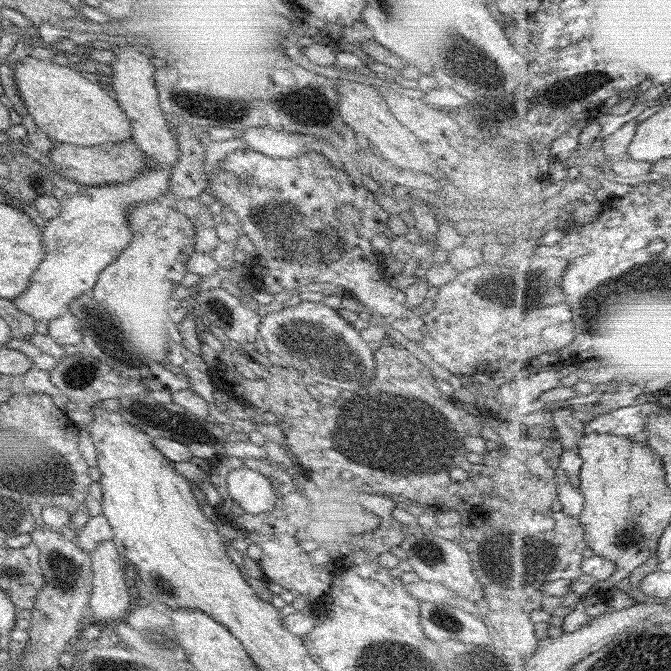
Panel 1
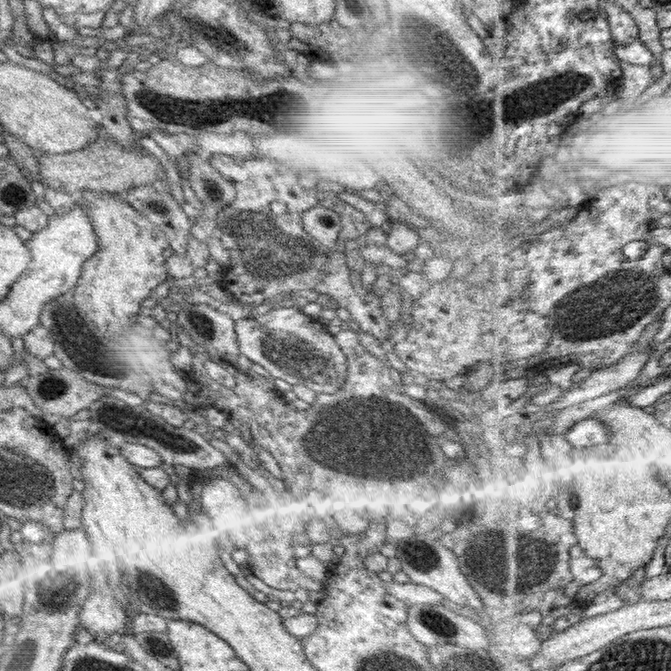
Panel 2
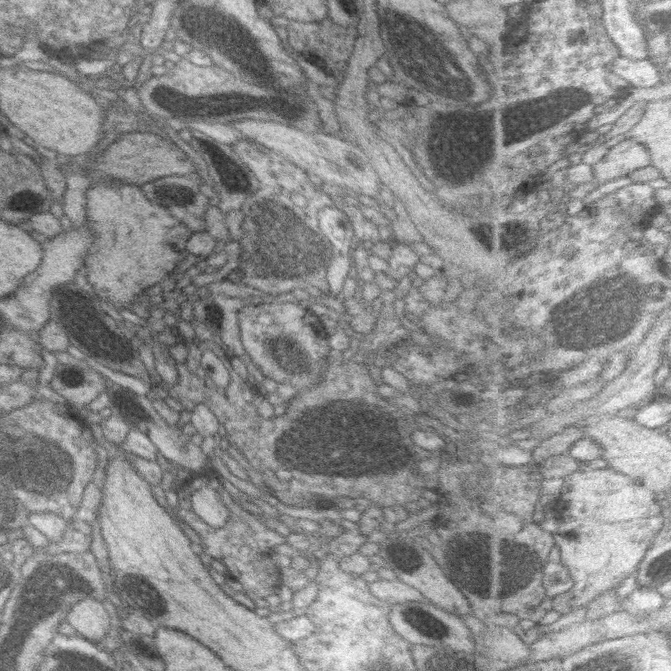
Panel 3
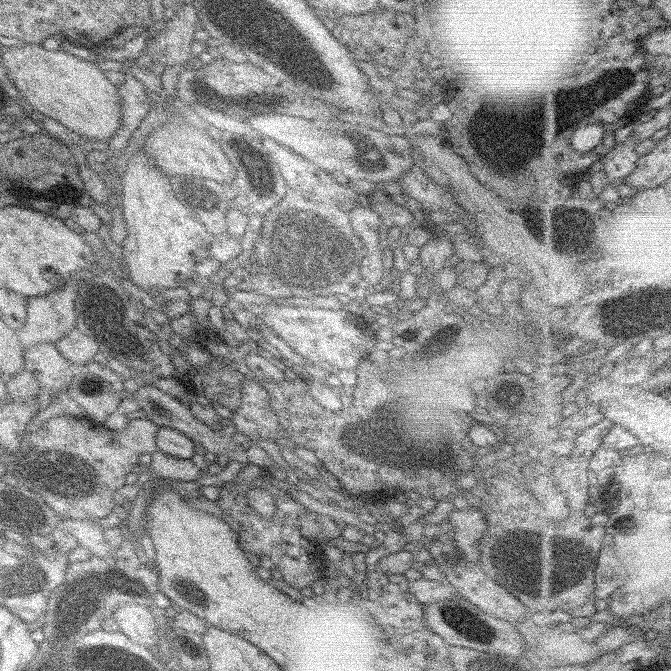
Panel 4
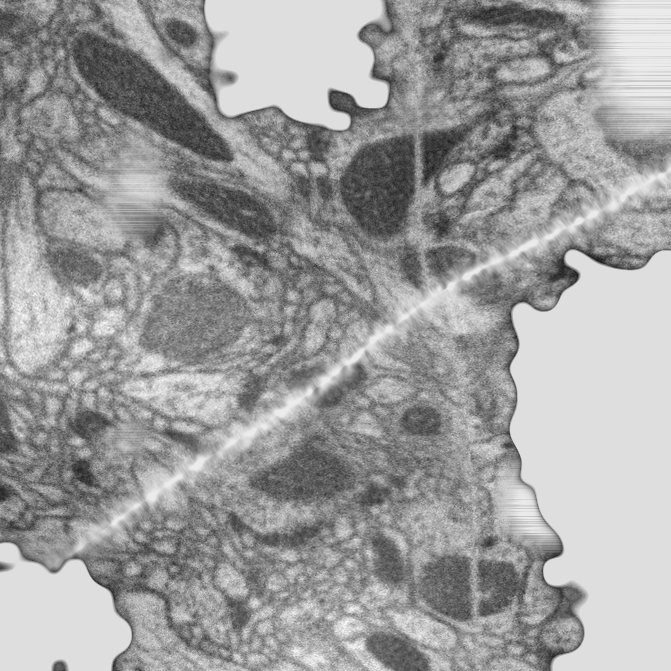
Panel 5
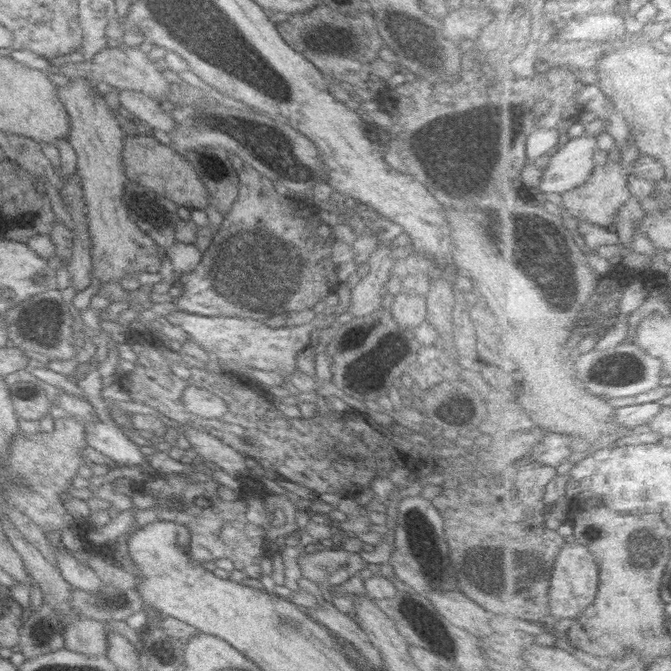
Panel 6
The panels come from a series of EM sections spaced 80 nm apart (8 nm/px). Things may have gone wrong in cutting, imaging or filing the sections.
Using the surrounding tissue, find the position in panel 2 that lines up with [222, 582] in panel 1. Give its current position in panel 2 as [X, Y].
[217, 585]

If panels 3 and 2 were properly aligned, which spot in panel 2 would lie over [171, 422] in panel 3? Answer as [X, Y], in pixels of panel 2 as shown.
[169, 427]

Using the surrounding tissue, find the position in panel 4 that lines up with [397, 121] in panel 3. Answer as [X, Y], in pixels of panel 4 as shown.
[448, 107]

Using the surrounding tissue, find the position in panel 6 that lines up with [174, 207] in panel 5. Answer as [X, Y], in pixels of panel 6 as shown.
[235, 152]

